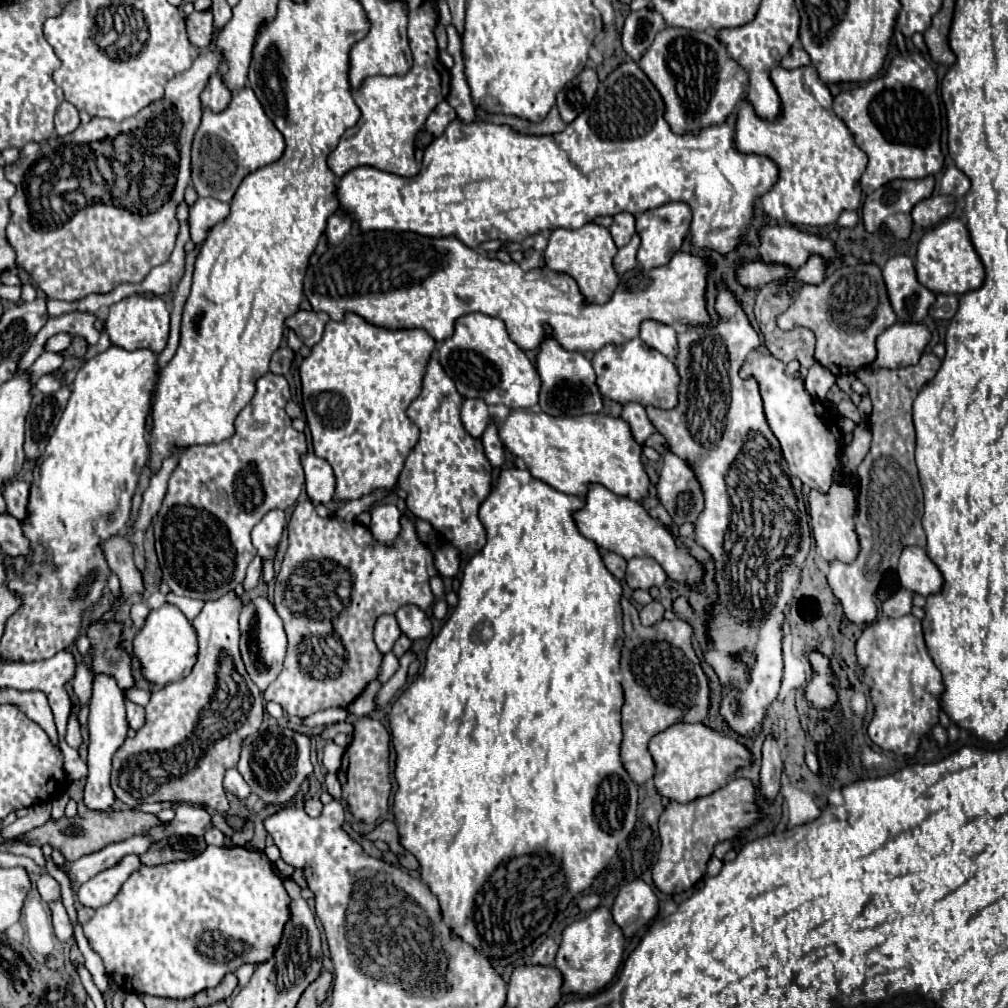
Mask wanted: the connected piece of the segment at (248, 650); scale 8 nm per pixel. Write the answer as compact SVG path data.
M254 597L242 605L242 611L240 611L240 653L242 653L242 661L246 665L250 679L258 685L260 691L266 691L266 687L282 671L282 663L284 663L284 655L286 655L286 633L282 627L282 619L276 613L274 605L266 597Z

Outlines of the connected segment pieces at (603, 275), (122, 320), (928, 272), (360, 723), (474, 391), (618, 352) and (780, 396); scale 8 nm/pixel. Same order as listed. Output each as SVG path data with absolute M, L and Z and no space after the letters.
M586 223L580 229L554 229L548 239L548 247L544 251L546 265L552 271L564 271L572 275L582 287L582 295L586 299L594 299L594 303L606 303L610 299L610 291L614 291L614 283L618 283L618 275L612 267L612 259L616 255L618 247L612 241L612 235L606 227L596 223Z
M132 295L114 305L110 305L110 313L106 319L106 333L110 335L112 345L134 351L134 349L152 349L160 353L168 343L170 331L170 313L166 303L160 297L148 295Z
M960 219L942 221L940 225L924 233L916 253L916 275L918 275L918 281L932 293L962 295L982 285L984 267L970 243L968 229Z
M362 717L354 723L352 741L342 757L342 773L338 777L342 783L342 799L346 801L350 813L364 823L376 823L388 811L388 795L390 795L390 769L388 769L388 743L390 735L384 725L376 719Z
M470 313L458 319L456 331L438 349L438 361L454 379L458 393L464 399L482 399L486 405L506 405L508 409L532 407L540 395L540 375L526 353L510 339L500 319Z
M638 337L622 345L604 345L600 351L594 353L592 367L602 397L608 397L622 405L634 401L644 407L674 407L674 403L678 403L678 373L674 371L674 363L652 347L646 347L646 343L642 343L642 339Z
M754 353L750 355L750 359L744 363L742 367L742 377L754 377L758 379L758 385L760 385L760 395L762 395L762 401L764 401L764 411L766 411L766 419L770 423L770 429L772 433L776 435L776 439L780 441L782 445L782 455L788 463L788 469L794 477L798 477L808 489L816 489L820 493L826 493L830 489L830 485L834 483L834 471L838 467L838 461L840 461L840 441L838 441L838 433L836 433L836 427L838 427L838 419L832 411L828 411L818 399L814 399L806 387L804 387L804 381L798 379L798 377L792 377L786 373L786 365L772 357L772 355L764 355L764 353Z

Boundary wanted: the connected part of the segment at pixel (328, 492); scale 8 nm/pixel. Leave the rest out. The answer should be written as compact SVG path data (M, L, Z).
M314 453L302 455L302 467L306 473L306 491L312 501L330 503L336 491L336 477L326 459L316 457Z

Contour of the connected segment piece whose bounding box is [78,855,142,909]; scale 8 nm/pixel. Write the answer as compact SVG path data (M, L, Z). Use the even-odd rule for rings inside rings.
M126 855L118 867L110 867L96 877L88 879L86 883L80 885L78 889L78 901L84 907L102 907L114 899L114 895L120 891L122 883L136 871L140 869L140 857L138 855Z

